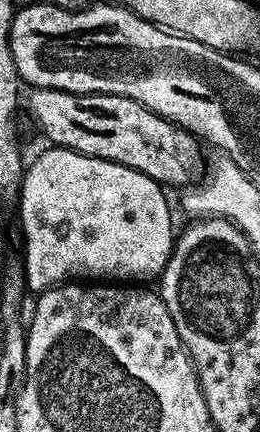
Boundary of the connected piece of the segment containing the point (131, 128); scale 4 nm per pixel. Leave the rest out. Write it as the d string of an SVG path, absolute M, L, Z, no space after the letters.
M33 88L29 93L32 94L29 97L27 94L26 97L28 113L36 120L37 127L44 132L48 143L53 146L125 165L127 169L138 171L160 182L164 187L169 187L168 185L191 186L199 178L196 176L199 175L200 168L202 168L201 173L205 168L204 161L200 158L202 145L197 138L174 122L159 117L157 113L150 111L134 99L113 93L67 93L61 89Z

